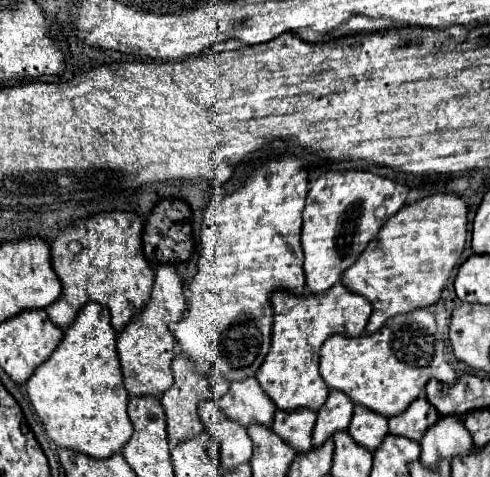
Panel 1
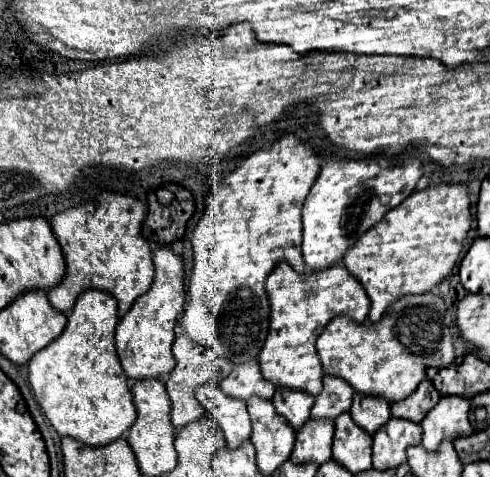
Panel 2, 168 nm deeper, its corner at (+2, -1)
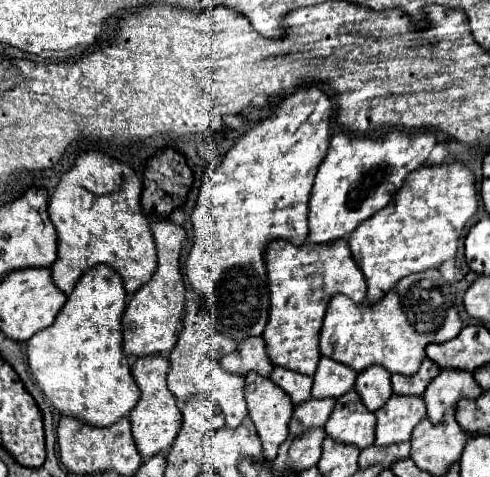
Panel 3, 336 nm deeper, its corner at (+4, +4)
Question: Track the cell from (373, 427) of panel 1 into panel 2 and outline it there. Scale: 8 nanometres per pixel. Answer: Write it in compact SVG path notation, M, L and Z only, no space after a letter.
M355 393L351 405L351 417L367 433L375 433L383 423L387 423L387 419L391 419L389 403L385 403L385 399L373 399L373 395Z

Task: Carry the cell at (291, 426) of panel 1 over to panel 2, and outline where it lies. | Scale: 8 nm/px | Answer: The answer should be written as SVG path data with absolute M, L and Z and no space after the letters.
M277 387L273 395L273 405L277 413L283 415L295 429L299 429L309 419L309 411L313 403L315 403L313 395L307 395L297 389Z

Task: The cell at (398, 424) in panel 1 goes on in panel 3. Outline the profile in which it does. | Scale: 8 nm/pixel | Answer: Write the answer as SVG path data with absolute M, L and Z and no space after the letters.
M425 358L419 372L413 378L405 378L399 374L395 374L391 378L393 394L397 394L397 396L421 396L437 374L439 374L439 366L435 366L429 358Z

